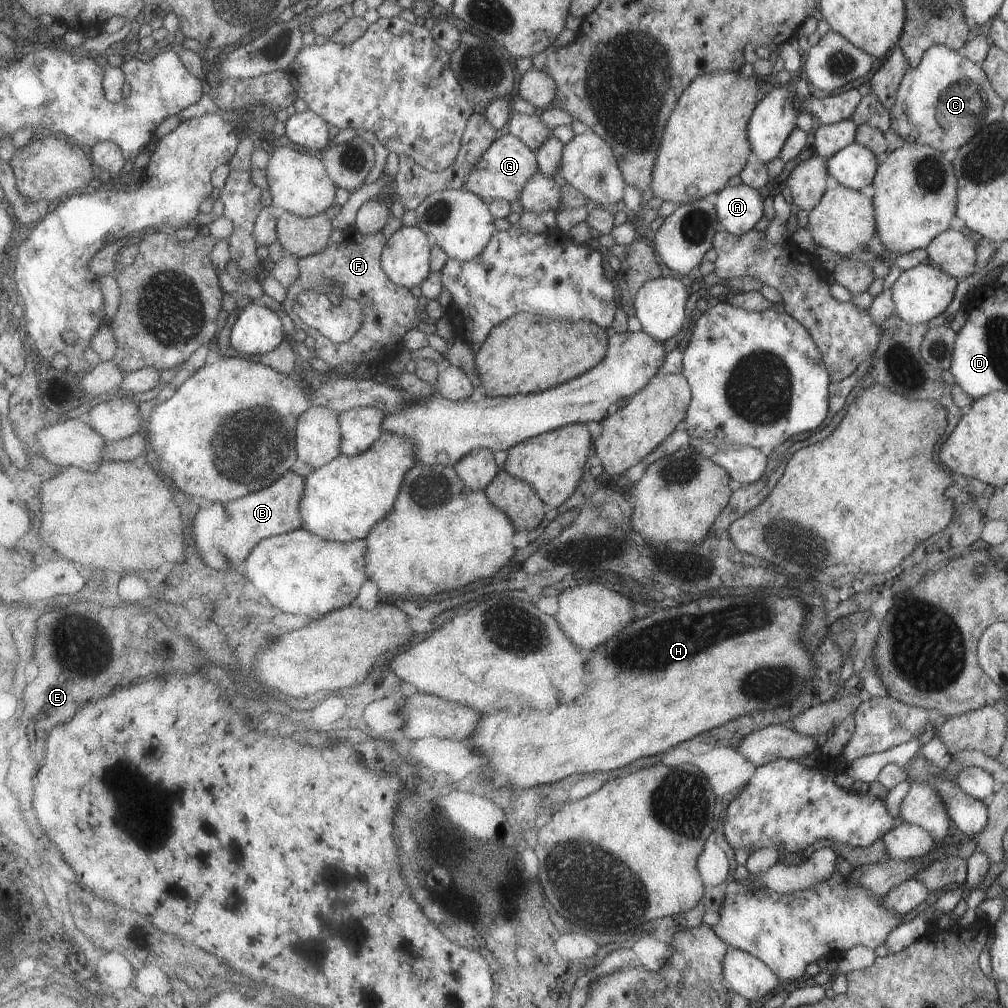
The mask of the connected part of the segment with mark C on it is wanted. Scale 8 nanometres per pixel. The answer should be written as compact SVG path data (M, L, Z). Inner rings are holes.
M936 44L925 50L918 65L909 68L903 75L896 90L893 106L888 113L891 130L899 134L903 144L917 143L945 151L951 148L957 150L981 127L1003 120L1003 107L1004 100L993 90L980 63L968 59L959 51Z

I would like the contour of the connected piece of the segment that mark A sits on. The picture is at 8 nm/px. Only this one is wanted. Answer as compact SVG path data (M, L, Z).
M739 183L713 195L717 220L730 235L739 236L753 229L763 216L763 199L758 189Z

